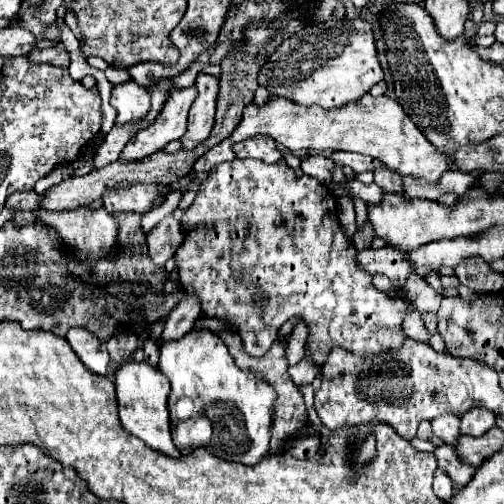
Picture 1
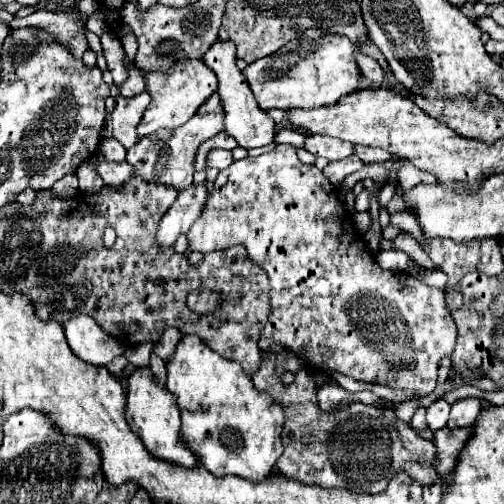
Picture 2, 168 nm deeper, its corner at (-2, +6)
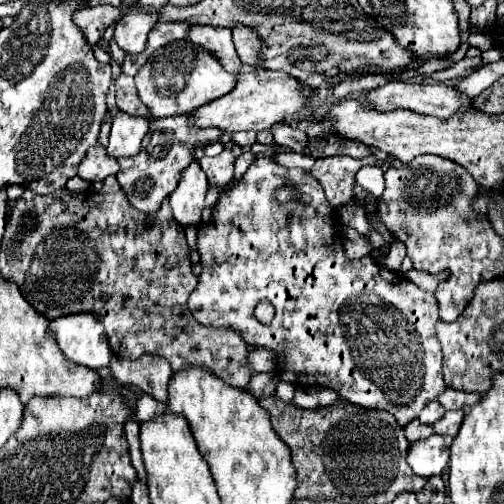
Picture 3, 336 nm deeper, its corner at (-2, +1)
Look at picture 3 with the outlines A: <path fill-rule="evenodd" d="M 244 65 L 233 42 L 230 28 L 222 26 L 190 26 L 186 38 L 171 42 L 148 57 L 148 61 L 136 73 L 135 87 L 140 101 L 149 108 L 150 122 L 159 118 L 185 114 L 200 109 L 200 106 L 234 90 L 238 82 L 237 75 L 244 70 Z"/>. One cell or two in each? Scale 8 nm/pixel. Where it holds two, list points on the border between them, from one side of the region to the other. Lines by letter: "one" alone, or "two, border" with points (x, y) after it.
A: two, border (186, 37), (194, 44), (213, 53), (229, 72), (236, 75)

